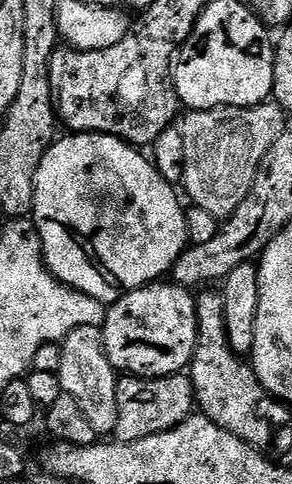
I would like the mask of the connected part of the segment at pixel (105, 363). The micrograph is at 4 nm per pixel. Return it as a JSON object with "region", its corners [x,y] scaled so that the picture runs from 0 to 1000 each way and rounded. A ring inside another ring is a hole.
{"region":[[[284,671],[257,680],[205,711],[209,804],[219,814],[257,820],[271,829],[271,845],[312,870],[312,886],[325,886],[336,903],[387,899],[387,888],[408,862],[408,837],[401,835],[404,769],[390,767],[380,746],[360,736],[360,702],[342,676]]]}

